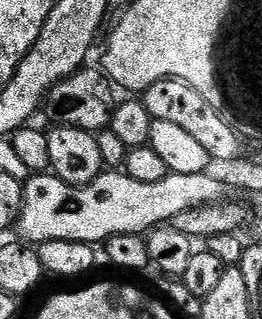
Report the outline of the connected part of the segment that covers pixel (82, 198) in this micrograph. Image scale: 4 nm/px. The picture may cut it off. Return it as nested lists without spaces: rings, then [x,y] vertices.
[[[105,170],[101,172],[94,182],[86,186],[70,186],[62,182],[57,176],[45,174],[45,176],[33,175],[24,184],[24,209],[20,211],[18,229],[25,241],[39,246],[51,240],[73,240],[93,246],[103,245],[110,238],[118,234],[134,234],[139,236],[147,234],[153,228],[167,225],[178,214],[186,210],[194,210],[198,206],[215,204],[225,199],[225,181],[218,175],[212,176],[208,172],[202,174],[178,174],[171,173],[162,182],[137,182],[130,178],[124,170]]]

